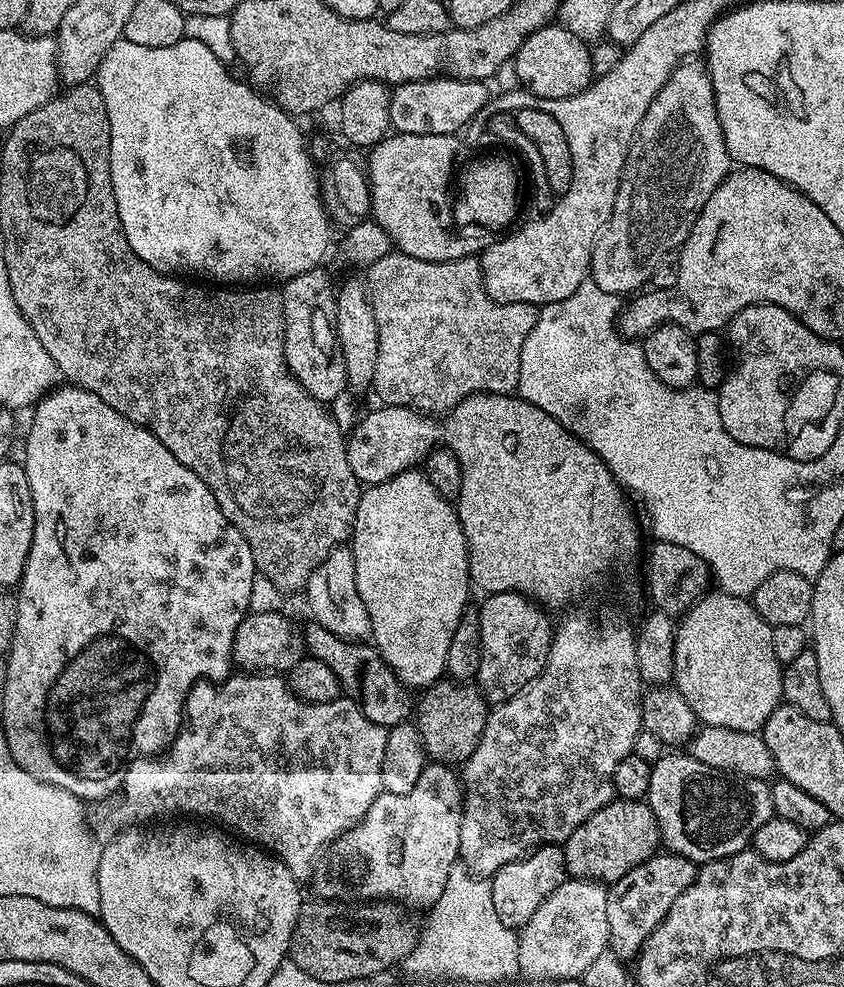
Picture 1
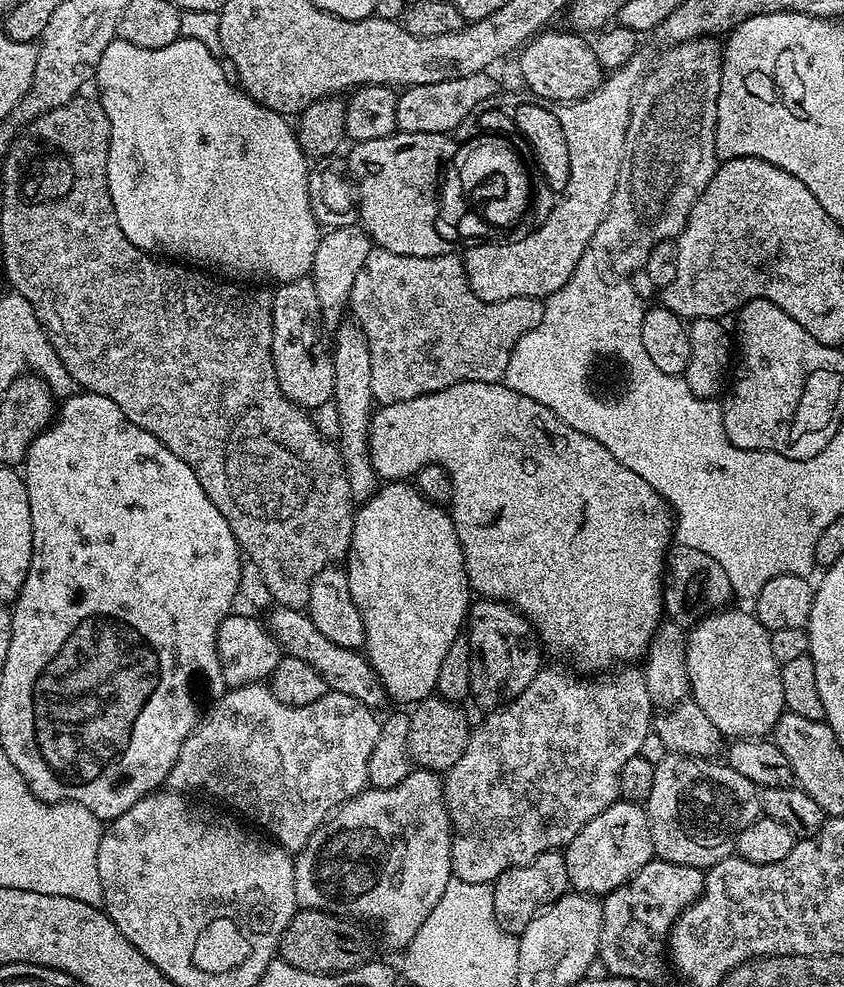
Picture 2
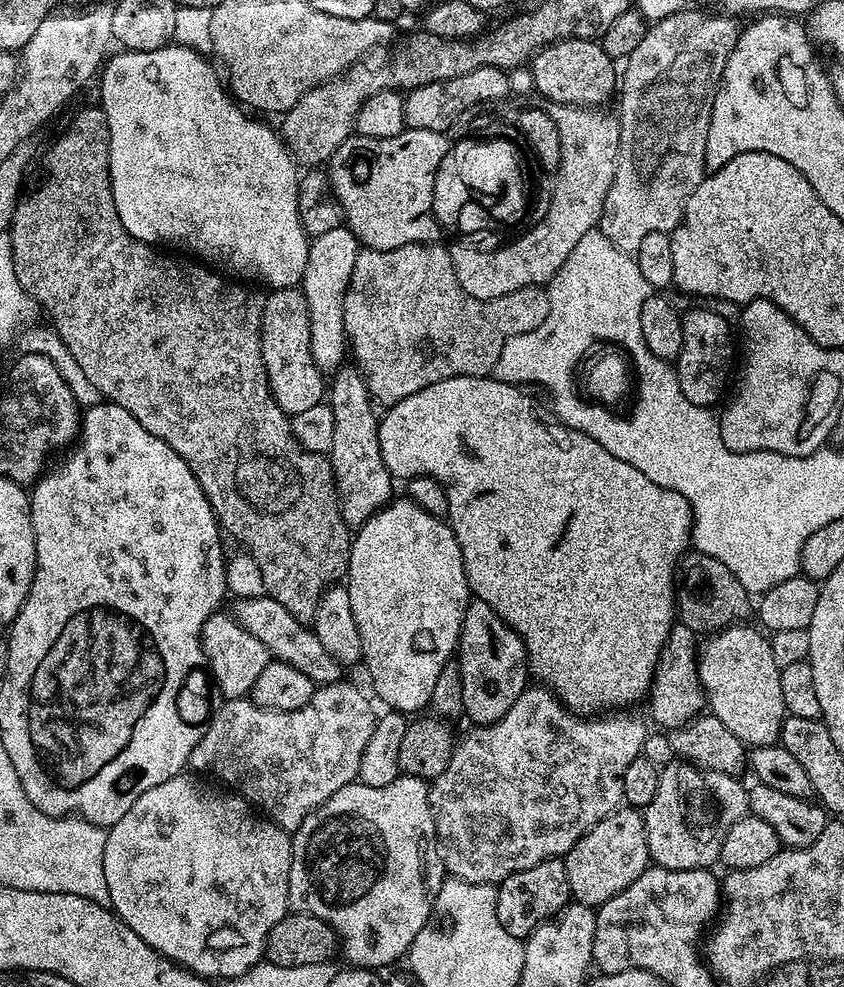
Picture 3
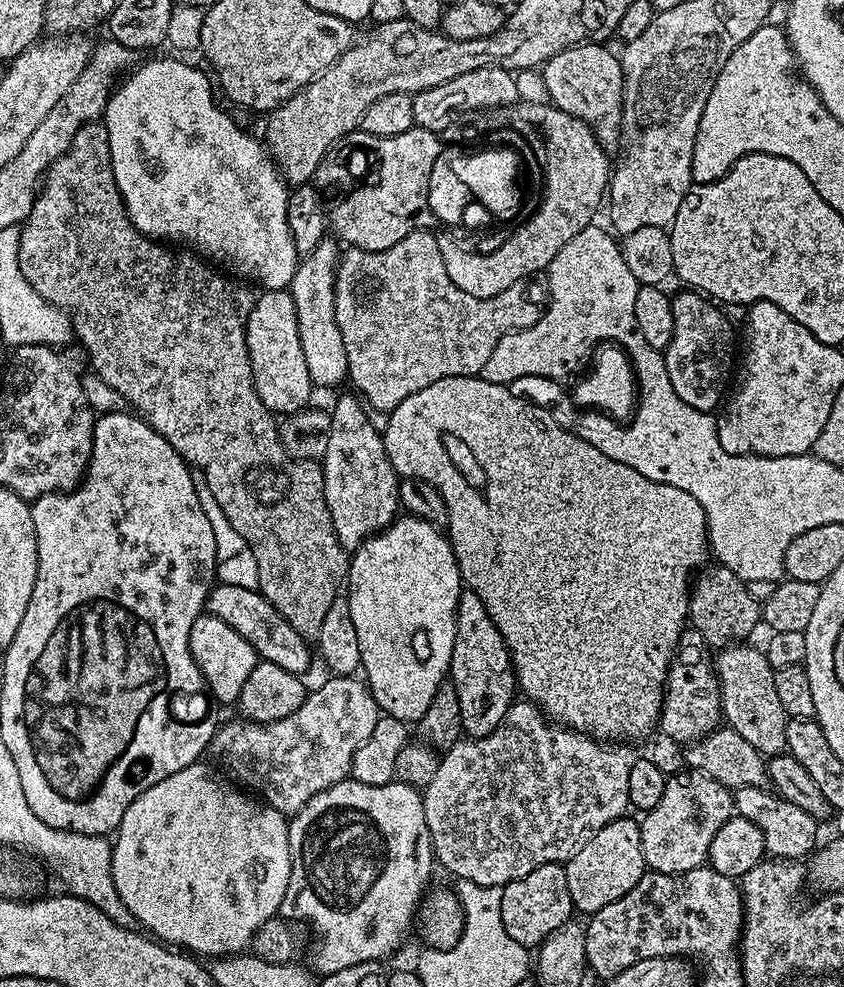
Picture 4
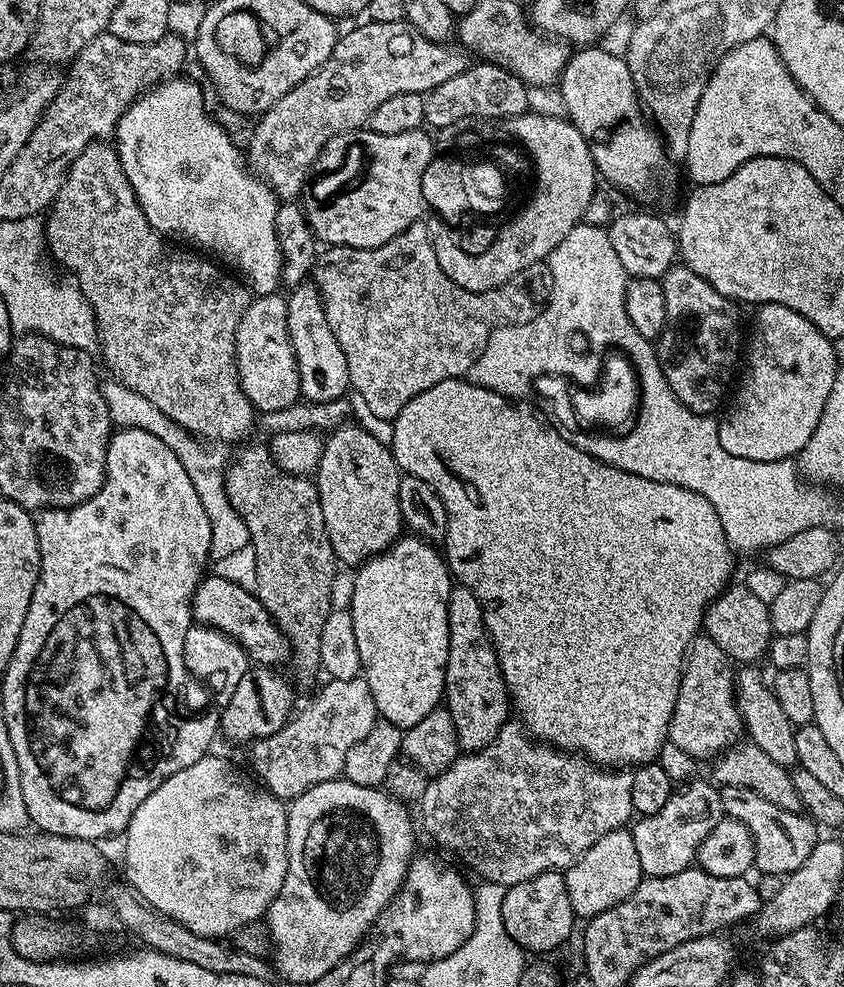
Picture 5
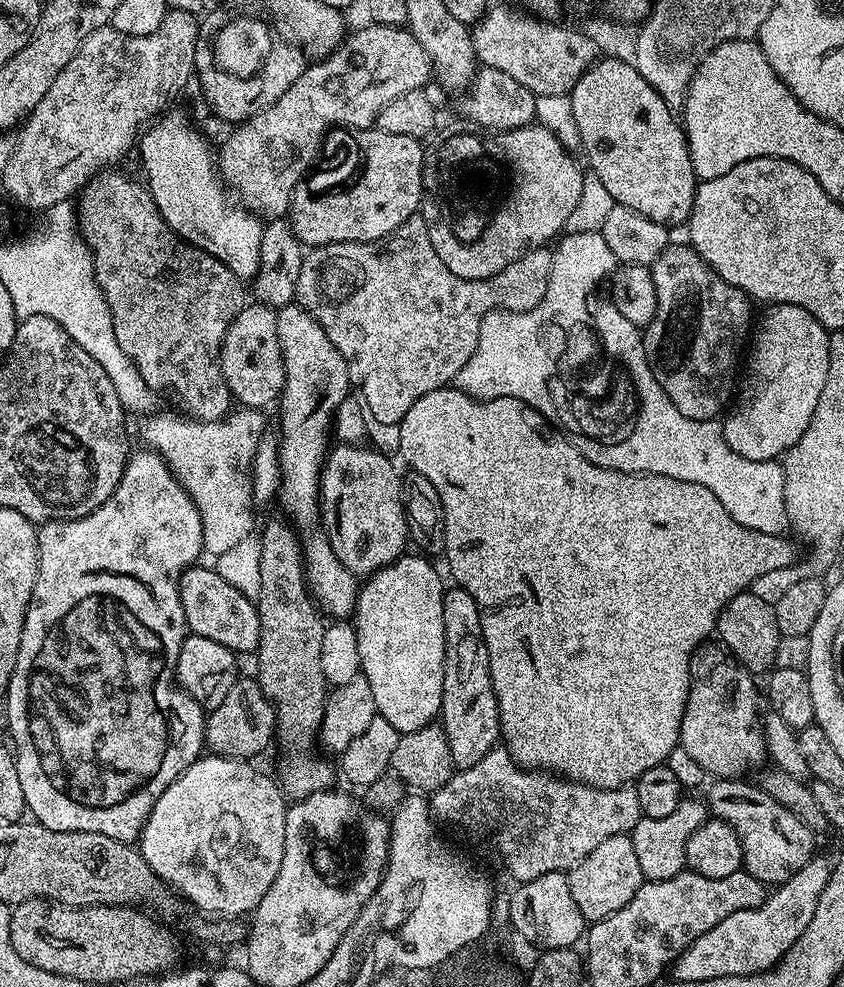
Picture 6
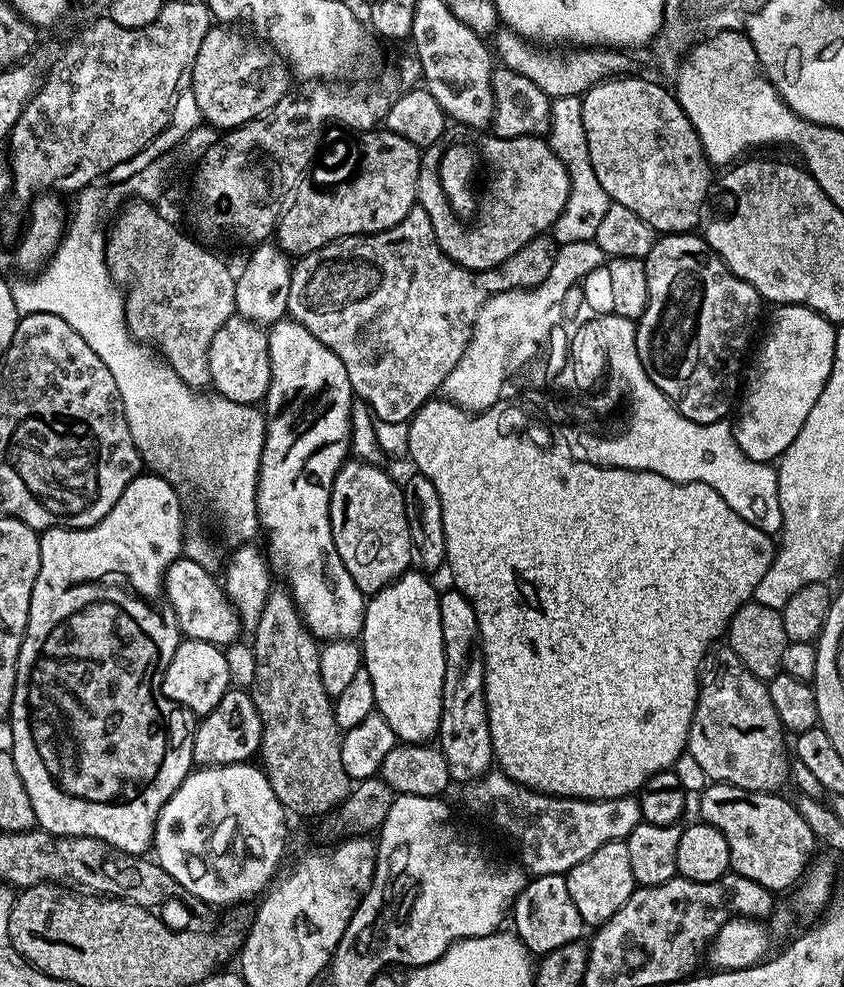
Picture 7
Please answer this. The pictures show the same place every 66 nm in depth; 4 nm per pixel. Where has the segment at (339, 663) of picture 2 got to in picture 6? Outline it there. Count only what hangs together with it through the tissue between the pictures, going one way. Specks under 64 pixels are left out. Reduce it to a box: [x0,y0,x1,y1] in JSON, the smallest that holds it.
[180,567,260,654]

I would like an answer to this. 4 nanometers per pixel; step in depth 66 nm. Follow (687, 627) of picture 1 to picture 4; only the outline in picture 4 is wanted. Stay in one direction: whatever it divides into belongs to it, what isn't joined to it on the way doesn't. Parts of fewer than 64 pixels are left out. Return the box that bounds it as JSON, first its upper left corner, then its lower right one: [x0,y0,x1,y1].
[714,642,790,758]

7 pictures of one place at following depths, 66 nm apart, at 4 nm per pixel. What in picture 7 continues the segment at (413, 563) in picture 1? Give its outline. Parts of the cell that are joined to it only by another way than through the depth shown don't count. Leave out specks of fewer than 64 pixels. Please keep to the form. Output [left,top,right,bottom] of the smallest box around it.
[358,571,446,744]

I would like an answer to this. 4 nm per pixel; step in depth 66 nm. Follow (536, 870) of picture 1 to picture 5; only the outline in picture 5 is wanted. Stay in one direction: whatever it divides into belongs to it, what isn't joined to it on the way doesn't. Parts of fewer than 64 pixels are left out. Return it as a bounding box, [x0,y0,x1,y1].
[502,872,578,953]

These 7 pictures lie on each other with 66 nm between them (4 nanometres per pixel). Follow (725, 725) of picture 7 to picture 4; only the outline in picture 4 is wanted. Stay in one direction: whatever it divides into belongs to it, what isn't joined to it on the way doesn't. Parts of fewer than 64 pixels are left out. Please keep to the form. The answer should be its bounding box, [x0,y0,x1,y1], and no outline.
[659,626,722,746]

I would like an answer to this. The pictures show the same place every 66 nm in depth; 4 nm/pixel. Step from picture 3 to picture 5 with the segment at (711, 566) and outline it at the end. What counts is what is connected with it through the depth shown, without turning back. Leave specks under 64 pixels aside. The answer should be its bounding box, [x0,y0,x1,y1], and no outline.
[703,583,774,666]

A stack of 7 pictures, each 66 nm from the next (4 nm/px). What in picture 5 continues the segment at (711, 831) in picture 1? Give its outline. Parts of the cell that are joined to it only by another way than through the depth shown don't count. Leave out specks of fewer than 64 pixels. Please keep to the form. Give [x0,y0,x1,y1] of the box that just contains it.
[631,779,726,877]

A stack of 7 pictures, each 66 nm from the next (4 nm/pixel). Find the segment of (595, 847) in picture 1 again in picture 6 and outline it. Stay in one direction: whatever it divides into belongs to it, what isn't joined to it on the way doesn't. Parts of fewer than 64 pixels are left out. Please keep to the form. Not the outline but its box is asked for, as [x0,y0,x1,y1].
[566,834,646,922]

